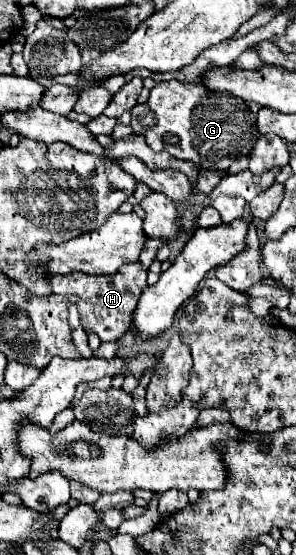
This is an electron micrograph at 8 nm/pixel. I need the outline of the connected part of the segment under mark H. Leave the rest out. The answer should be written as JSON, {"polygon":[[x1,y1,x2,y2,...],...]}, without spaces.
{"polygon":[[130,263,114,275,86,277,86,333,96,333,100,341,116,341,132,325,132,315,146,287,146,271,140,263]]}

